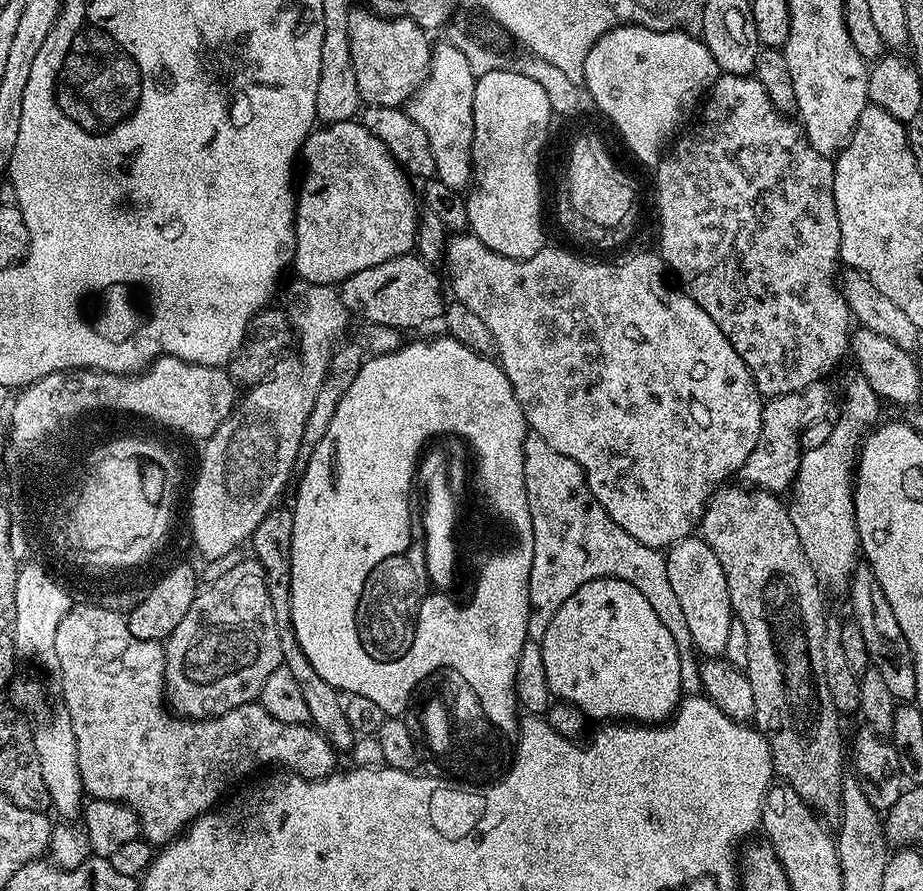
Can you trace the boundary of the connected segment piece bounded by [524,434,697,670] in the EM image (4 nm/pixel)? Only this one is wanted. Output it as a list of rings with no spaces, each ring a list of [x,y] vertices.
[[[530,434],[524,439],[524,481],[530,506],[530,522],[534,530],[534,562],[530,566],[530,614],[528,615],[528,639],[541,641],[550,626],[550,618],[582,586],[603,576],[613,576],[630,582],[646,594],[646,602],[654,606],[662,626],[670,630],[670,638],[678,646],[678,662],[688,670],[692,656],[697,655],[692,645],[686,617],[666,574],[666,556],[661,549],[642,546],[638,538],[630,538],[606,510],[590,494],[584,472],[566,454],[558,454],[550,442],[541,436]]]

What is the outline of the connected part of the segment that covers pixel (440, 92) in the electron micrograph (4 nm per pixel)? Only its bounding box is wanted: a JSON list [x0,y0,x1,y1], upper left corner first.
[406,43,476,190]

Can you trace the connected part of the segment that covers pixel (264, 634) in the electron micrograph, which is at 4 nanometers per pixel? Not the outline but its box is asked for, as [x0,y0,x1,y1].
[163,558,283,720]

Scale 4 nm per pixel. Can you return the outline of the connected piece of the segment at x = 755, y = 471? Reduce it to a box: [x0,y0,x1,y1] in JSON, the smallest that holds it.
[739,380,833,494]

